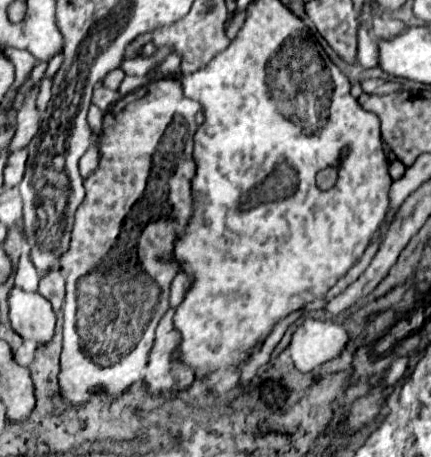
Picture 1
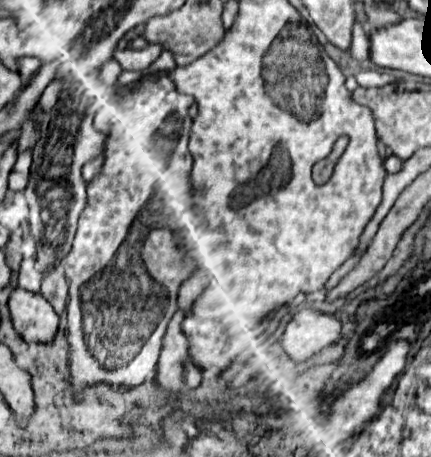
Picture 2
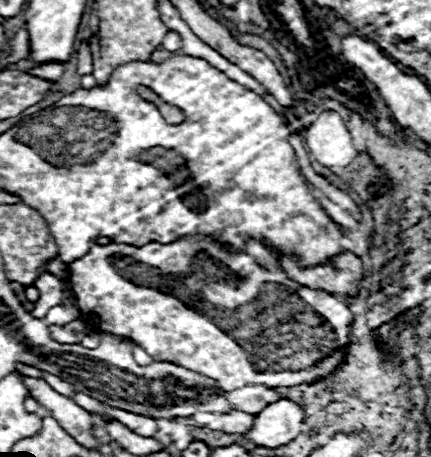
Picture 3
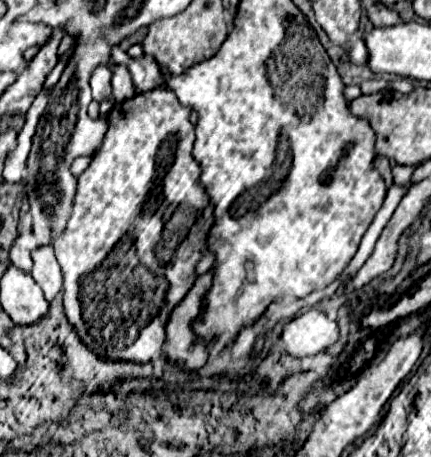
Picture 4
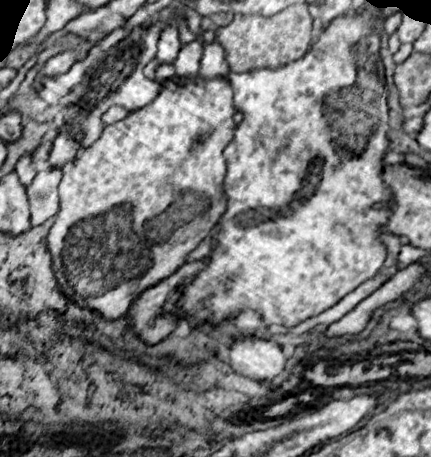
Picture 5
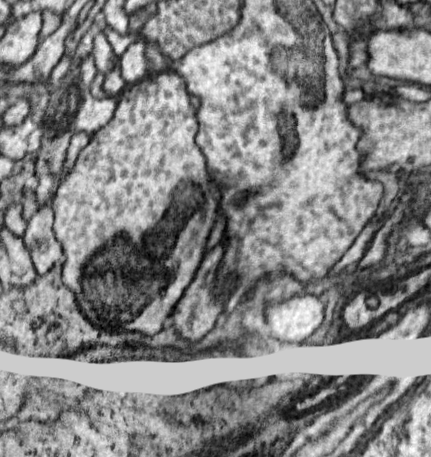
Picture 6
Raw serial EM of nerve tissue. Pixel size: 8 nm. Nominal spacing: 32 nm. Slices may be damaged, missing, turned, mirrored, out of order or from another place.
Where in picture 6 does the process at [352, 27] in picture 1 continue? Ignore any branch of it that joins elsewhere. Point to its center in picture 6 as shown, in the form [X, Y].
[359, 1]

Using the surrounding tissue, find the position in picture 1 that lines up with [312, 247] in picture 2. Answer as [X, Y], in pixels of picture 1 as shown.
[316, 254]

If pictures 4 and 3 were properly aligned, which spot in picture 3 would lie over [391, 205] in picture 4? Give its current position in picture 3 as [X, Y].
[204, 52]

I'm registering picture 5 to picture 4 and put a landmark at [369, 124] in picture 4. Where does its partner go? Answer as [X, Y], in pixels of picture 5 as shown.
[398, 194]

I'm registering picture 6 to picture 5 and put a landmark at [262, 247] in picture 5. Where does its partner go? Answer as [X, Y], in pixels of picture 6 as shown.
[266, 220]

